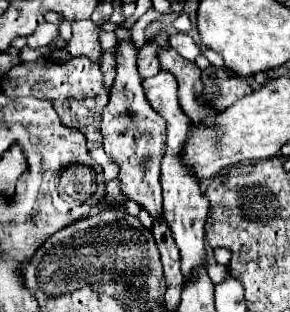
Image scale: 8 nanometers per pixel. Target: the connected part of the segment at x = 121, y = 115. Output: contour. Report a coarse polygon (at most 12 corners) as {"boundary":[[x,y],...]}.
{"boundary":[[116,28],[104,152],[122,192],[160,220],[166,124],[144,98],[130,28]]}

